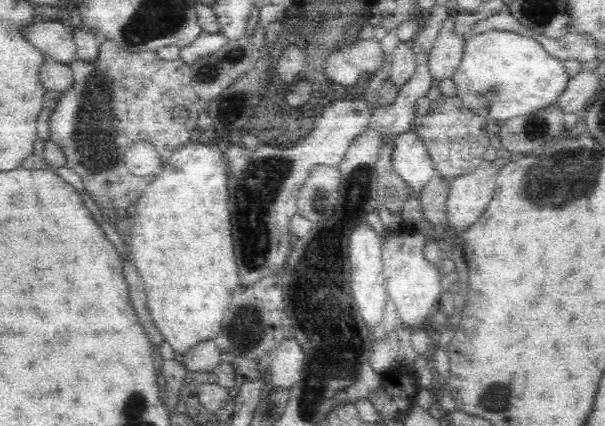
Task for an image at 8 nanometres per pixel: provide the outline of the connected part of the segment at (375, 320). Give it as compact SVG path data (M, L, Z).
M368 225L361 226L352 233L350 239L350 273L352 301L356 304L359 316L369 329L378 329L384 321L384 316L390 312L386 309L389 298L385 290L384 264L381 260L379 237Z

